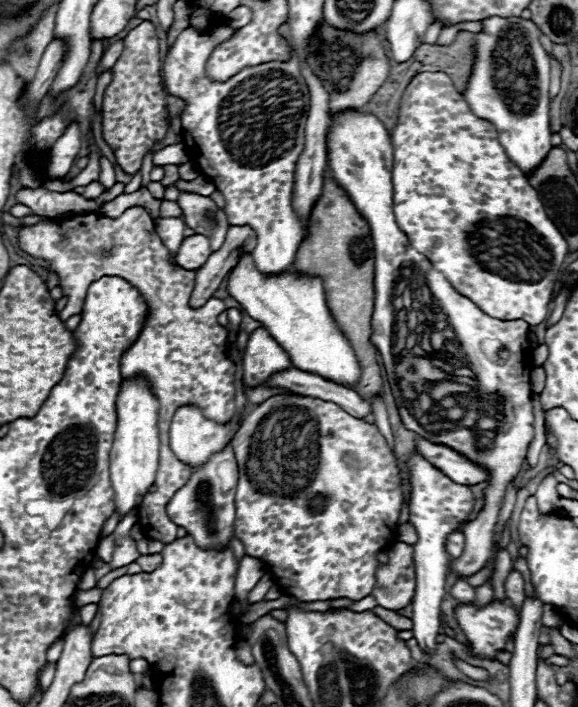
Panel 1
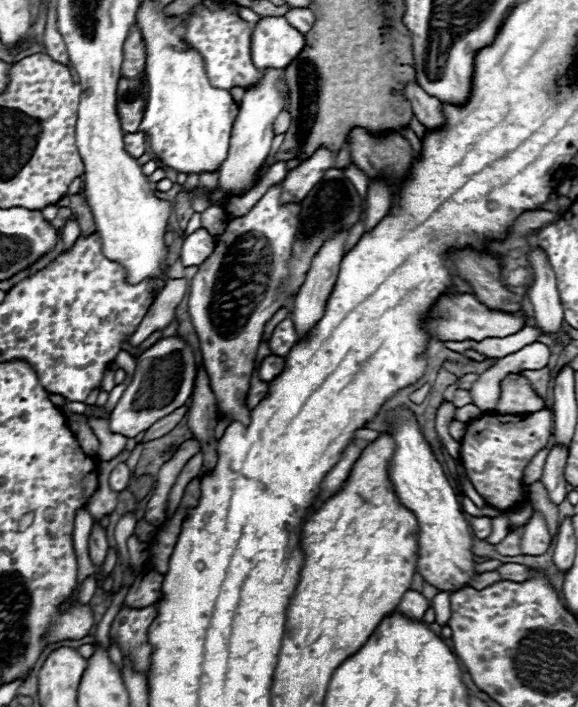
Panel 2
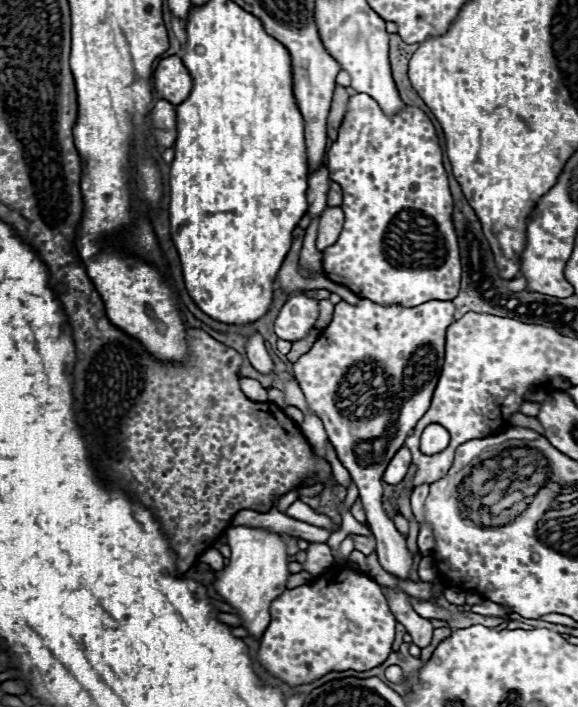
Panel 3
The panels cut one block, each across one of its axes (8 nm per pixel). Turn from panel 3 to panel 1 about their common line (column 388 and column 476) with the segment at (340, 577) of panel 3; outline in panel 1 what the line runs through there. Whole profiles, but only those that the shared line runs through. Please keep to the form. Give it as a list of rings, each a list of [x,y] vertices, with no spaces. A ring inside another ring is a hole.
[[[494,600],[490,606],[480,610],[474,608],[474,604],[458,604],[456,618],[472,644],[468,650],[486,658],[494,658],[498,650],[504,650],[506,638],[518,624],[518,616],[510,600],[504,604]]]

